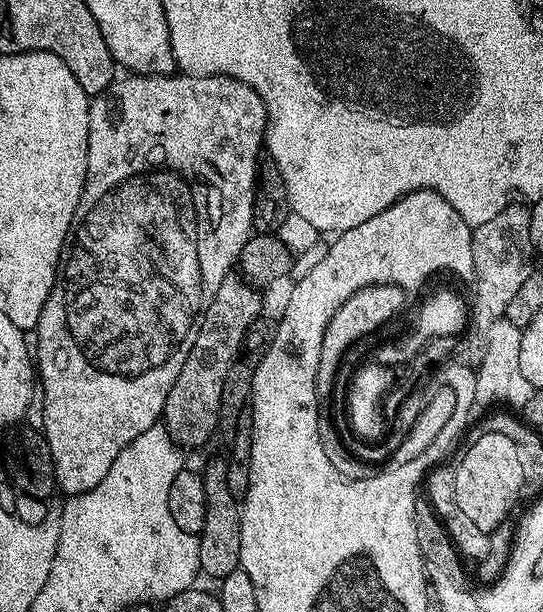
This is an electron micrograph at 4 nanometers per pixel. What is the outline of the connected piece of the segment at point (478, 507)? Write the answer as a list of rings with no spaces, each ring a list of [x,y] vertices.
[[[486,433],[468,444],[467,452],[455,463],[453,493],[461,513],[465,513],[478,529],[488,533],[508,522],[507,514],[514,509],[519,494],[525,491],[517,445],[500,433]]]

